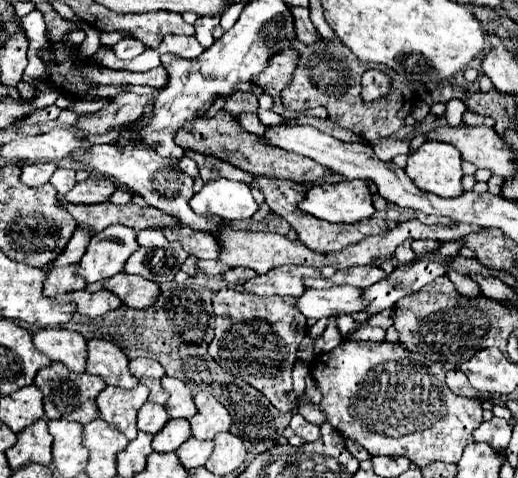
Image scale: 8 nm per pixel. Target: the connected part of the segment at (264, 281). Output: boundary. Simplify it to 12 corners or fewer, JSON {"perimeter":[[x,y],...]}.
{"perimeter":[[278,267],[244,283],[244,291],[270,297],[304,293],[314,267]]}

